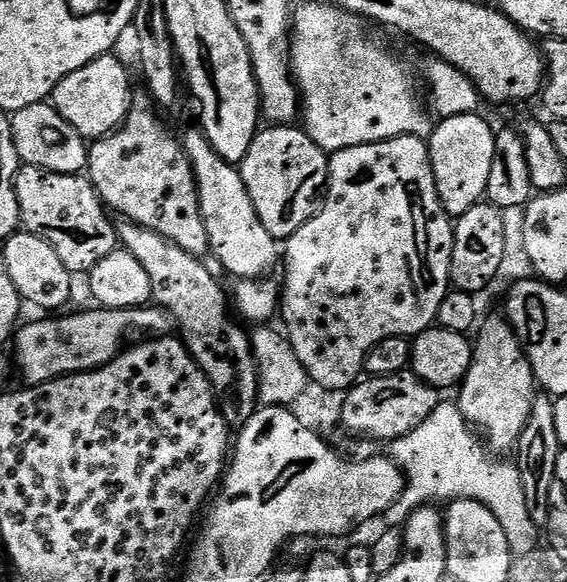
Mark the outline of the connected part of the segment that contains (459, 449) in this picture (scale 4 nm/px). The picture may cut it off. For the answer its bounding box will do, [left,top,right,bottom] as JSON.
[384,401,540,558]

